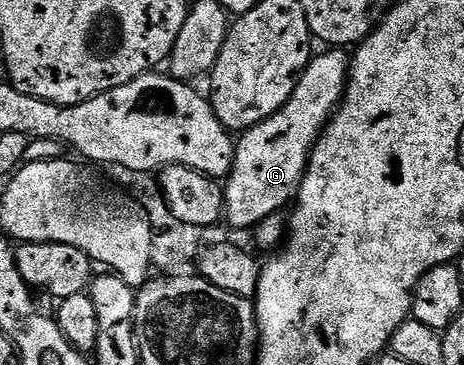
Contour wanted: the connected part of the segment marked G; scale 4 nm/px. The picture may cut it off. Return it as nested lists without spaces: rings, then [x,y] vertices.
[[[325,50],[322,56],[314,55],[287,103],[262,124],[240,133],[233,170],[223,184],[223,216],[231,227],[256,229],[268,216],[278,215],[281,207],[296,197],[313,145],[345,97],[350,63],[350,53],[345,50]]]

